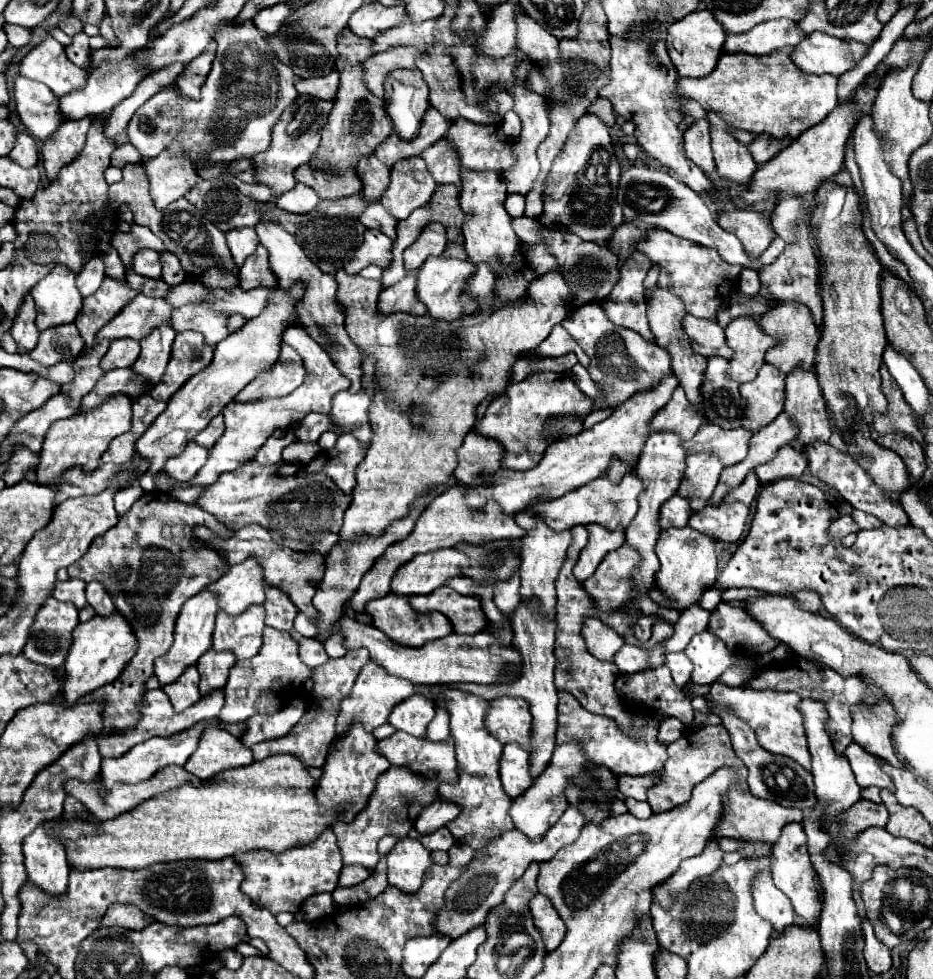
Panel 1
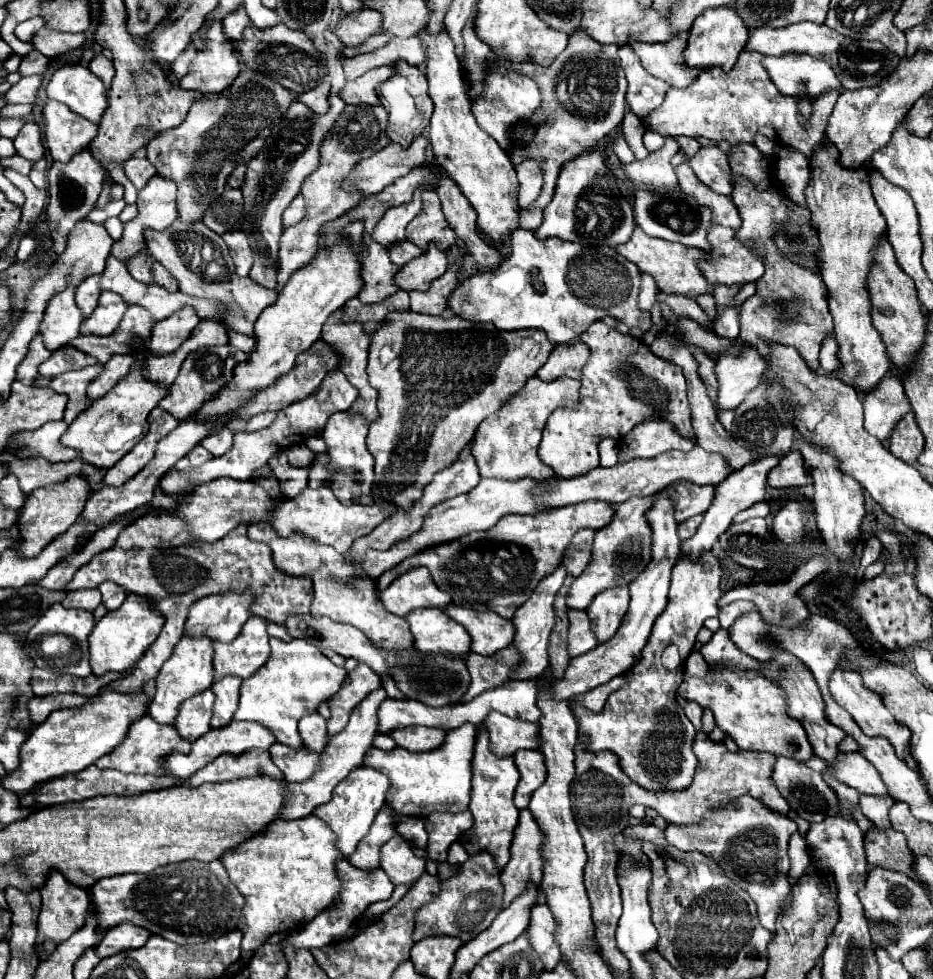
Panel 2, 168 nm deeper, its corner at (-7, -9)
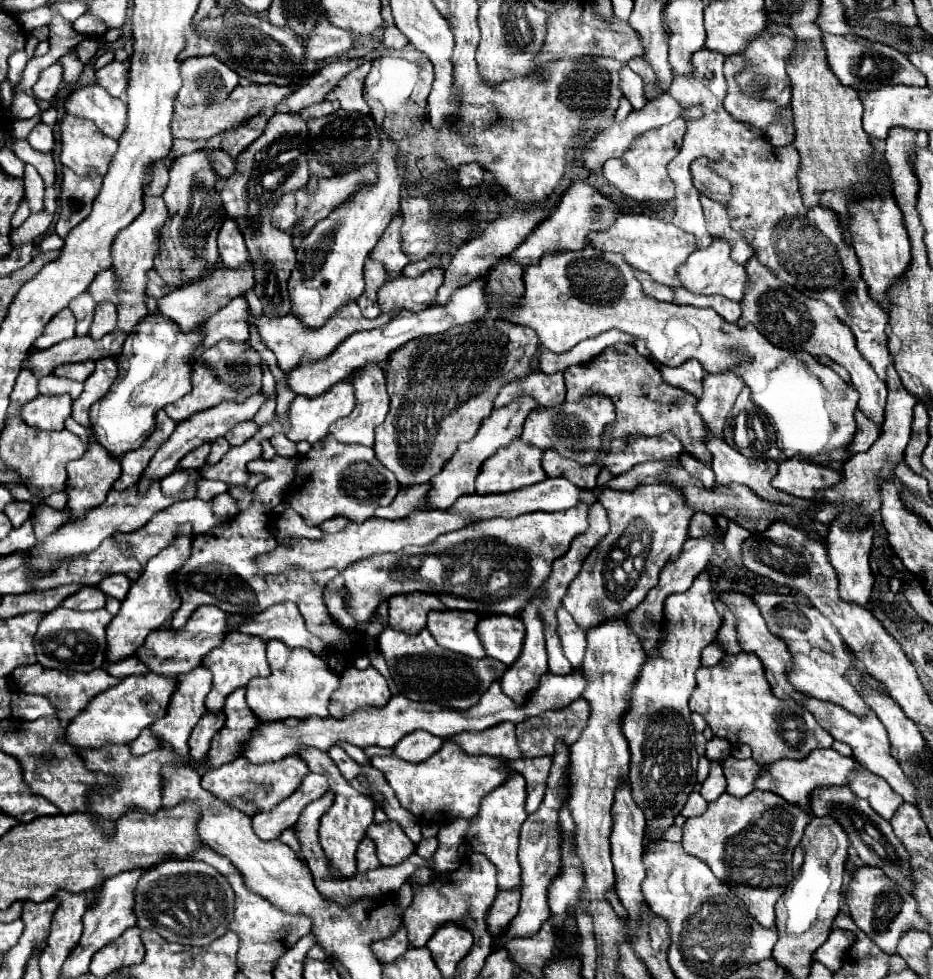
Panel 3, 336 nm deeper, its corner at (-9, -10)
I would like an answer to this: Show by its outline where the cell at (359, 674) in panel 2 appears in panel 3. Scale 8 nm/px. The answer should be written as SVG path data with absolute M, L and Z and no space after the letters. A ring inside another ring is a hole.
M350 667L342 673L340 687L332 695L330 715L346 717L362 707L384 707L388 697L392 697L388 683L374 667Z

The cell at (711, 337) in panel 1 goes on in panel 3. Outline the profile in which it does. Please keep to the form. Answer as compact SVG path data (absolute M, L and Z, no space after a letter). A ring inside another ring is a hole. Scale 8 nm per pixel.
M636 269L634 275L636 275L636 279L640 281L642 291L644 291L646 297L652 297L652 299L656 299L656 301L672 301L672 291L670 291L670 287L652 281L652 277L648 277L648 273L644 273L644 271L638 271L638 269Z

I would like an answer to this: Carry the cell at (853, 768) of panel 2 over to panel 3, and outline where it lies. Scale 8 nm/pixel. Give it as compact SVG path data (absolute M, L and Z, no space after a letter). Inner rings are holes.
M814 749L808 757L804 757L800 761L780 759L780 761L774 761L770 765L764 765L754 779L754 789L772 791L772 793L778 793L780 797L784 797L786 801L806 805L810 793L816 787L848 785L846 777L848 777L850 769L854 769L854 767L856 767L856 761L852 757L840 757L840 753L836 753L834 749Z

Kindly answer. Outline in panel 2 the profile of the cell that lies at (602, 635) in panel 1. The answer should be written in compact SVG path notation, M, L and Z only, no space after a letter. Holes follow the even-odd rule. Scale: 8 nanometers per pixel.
M570 610L570 656L580 656L598 646L598 638L584 610Z

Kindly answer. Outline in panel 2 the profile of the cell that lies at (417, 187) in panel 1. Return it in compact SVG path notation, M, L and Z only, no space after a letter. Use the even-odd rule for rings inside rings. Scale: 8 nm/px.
M418 188L410 202L388 208L386 214L382 216L382 220L378 222L378 226L374 228L372 238L386 248L396 240L406 238L408 222L414 220L422 212L422 192L424 192L424 188Z

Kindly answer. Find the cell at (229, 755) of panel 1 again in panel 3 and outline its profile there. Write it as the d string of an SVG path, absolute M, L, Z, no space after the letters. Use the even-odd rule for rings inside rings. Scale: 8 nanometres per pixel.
M238 757L232 763L222 765L220 769L206 771L202 777L204 789L214 793L224 803L236 807L248 817L254 817L258 813L266 813L272 807L276 807L282 799L290 797L302 783L302 779L310 773L308 765L300 757L286 757L284 761L268 763L268 765L254 765L244 757Z

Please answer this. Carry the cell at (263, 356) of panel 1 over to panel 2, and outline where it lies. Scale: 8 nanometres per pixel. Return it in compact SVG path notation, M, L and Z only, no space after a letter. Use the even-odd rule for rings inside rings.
M358 222L350 224L344 236L352 236L358 242L358 246L350 248L348 244L338 244L334 248L318 250L310 266L300 268L292 276L290 284L282 288L278 300L268 308L264 308L264 312L258 316L254 324L254 342L256 342L254 350L248 354L246 362L236 364L230 382L222 386L220 392L214 394L210 400L206 400L206 404L202 404L202 408L194 414L198 420L212 420L216 416L224 416L232 410L246 406L256 392L266 390L280 376L290 372L298 354L308 350L320 338L322 326L328 320L328 316L338 308L342 308L346 300L350 300L360 292L362 280L360 280L358 256L362 252L360 244L362 226Z

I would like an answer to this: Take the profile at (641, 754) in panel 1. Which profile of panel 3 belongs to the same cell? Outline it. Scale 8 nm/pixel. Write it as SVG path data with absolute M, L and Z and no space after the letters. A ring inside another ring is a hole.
M700 573L692 587L666 599L668 631L660 643L660 655L648 657L640 679L632 691L630 711L624 715L622 731L630 745L630 785L632 799L646 817L644 845L662 841L664 831L674 825L680 809L696 783L698 753L694 749L694 729L690 723L688 701L696 687L696 671L700 667L700 653L716 639L718 611L714 607L714 593L708 573Z

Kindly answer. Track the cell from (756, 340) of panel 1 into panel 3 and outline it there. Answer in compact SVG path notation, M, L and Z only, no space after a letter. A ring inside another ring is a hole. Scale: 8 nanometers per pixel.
M730 371L720 375L704 375L702 395L696 399L696 413L702 417L712 435L722 435L726 417L742 387L744 383L740 383L740 377L732 375Z

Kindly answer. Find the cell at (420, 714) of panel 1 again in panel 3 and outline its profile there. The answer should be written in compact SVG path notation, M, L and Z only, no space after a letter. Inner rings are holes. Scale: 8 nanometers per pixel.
M410 733L394 747L394 755L408 763L422 763L430 755L434 755L442 747L442 743L444 739L432 733Z

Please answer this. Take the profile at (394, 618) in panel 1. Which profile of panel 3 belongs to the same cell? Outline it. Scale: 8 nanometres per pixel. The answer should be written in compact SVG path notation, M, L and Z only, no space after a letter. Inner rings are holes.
M432 611L428 613L428 631L432 633L432 637L438 641L438 645L446 647L446 649L452 649L454 653L462 653L462 655L468 655L468 657L486 657L486 651L482 647L482 641L478 637L478 621L480 621L480 615L474 613L474 611Z

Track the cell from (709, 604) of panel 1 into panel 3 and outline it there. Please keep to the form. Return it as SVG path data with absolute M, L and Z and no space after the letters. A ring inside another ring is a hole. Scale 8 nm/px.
M760 593L754 597L754 601L758 601L760 611L764 611L768 629L786 643L792 655L792 669L788 681L796 691L808 693L822 701L838 703L858 715L870 711L864 699L844 679L844 671L852 667L852 657L846 653L838 629L818 609L808 607L790 595L778 595L778 593Z

